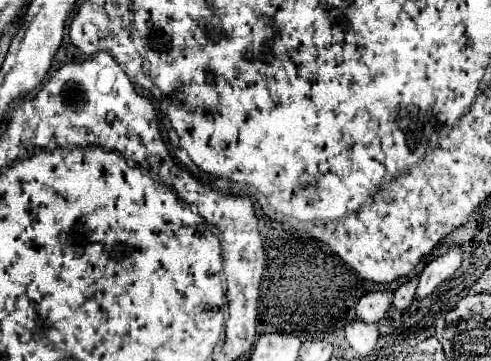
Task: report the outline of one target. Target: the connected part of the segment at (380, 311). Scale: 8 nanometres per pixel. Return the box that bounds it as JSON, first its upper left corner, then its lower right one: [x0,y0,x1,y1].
[354,291,392,323]

